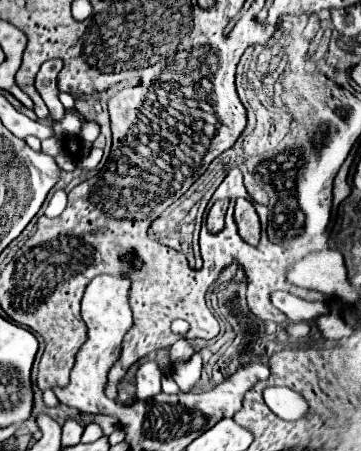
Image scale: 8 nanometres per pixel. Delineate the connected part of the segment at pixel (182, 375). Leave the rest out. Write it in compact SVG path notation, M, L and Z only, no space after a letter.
M198 353L190 361L178 363L172 369L172 377L176 379L182 392L190 391L198 383L200 373L202 373L202 357Z

